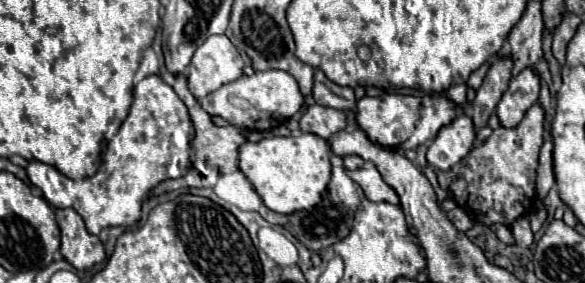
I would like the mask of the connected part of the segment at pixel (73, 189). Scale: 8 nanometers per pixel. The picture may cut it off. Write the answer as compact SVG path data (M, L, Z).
M149 75L145 79L141 79L135 89L133 89L133 103L129 109L127 119L123 121L123 125L119 127L119 131L115 133L115 137L107 143L103 161L97 169L97 173L93 177L89 177L87 181L73 181L67 179L63 173L59 173L55 167L45 165L41 161L31 161L27 167L27 177L29 181L39 187L43 191L43 197L47 199L47 203L51 203L57 209L75 209L85 225L87 231L93 235L99 235L101 229L105 227L113 227L113 225L121 225L121 227L133 227L139 217L141 217L141 203L145 199L145 195L159 185L165 179L171 179L169 175L169 163L171 163L171 151L183 151L183 175L189 171L191 167L191 157L193 157L193 123L189 119L189 113L185 109L185 103L175 95L175 91L161 79L161 75Z

